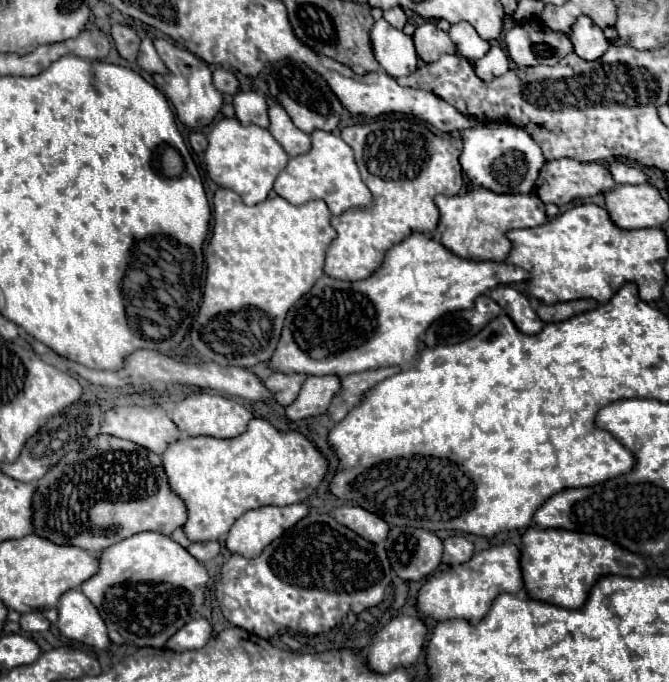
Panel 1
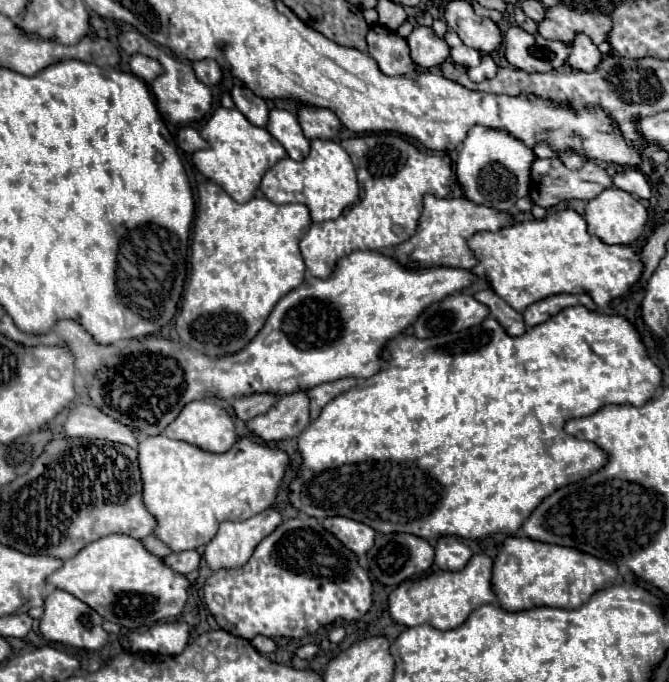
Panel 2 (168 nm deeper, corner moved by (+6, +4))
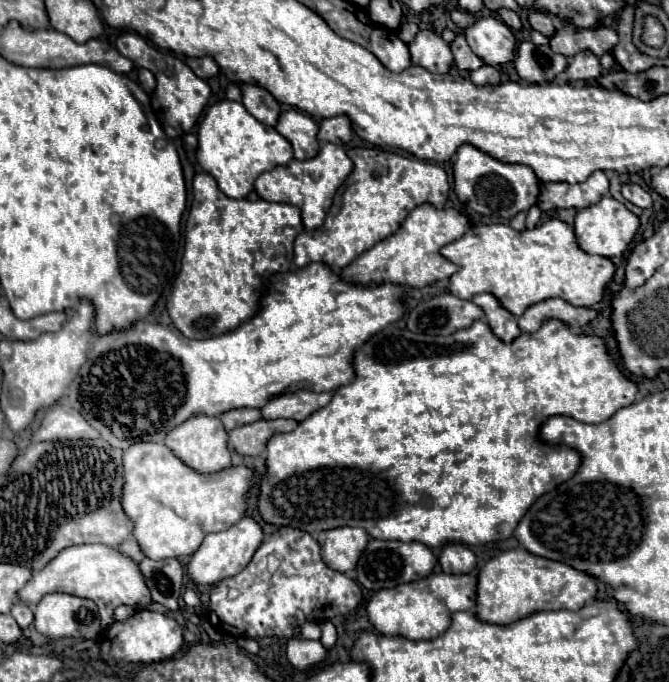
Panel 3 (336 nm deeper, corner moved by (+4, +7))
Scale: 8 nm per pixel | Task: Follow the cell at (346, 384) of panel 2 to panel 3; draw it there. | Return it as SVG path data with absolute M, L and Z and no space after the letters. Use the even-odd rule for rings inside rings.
M293 391L283 393L271 399L265 407L261 407L263 419L293 419L303 421L311 411L325 407L331 401L333 393L313 393L313 391Z

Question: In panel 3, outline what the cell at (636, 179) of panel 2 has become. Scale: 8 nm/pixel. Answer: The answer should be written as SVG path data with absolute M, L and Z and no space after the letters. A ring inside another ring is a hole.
M625 183L625 185L623 185L623 189L621 189L621 193L623 193L623 197L625 197L627 201L631 201L633 205L637 205L637 207L641 207L641 209L645 209L645 207L651 207L651 205L653 205L653 199L651 199L649 191L645 191L641 185Z

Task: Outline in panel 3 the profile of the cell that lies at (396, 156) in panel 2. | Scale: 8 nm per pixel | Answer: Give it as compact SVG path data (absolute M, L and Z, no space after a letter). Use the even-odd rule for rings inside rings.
M349 149L347 155L351 157L355 169L343 181L341 203L333 203L325 223L319 229L305 231L295 239L293 263L297 267L323 261L333 269L343 269L375 243L393 235L417 205L429 203L435 209L443 209L447 201L447 173L437 163L401 157L381 149Z

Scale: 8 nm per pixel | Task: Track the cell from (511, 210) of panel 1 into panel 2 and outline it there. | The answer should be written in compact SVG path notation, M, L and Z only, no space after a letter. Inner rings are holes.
M433 194L423 196L423 214L419 222L419 230L407 242L399 244L393 254L401 262L413 262L419 266L457 266L465 270L473 270L477 258L469 248L467 240L479 230L501 230L513 224L511 212L495 210L483 204L475 204L469 198L437 198Z

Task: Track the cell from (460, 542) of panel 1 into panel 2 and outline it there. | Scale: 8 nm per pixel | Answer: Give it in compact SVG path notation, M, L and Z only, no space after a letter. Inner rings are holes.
M443 536L435 546L435 564L441 570L461 570L473 556L471 548L455 536Z

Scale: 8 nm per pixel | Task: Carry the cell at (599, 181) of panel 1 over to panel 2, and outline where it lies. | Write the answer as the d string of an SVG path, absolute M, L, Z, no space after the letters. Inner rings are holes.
M537 158L533 162L533 168L531 168L531 188L529 188L529 196L535 204L543 206L543 208L551 208L555 204L559 204L561 200L573 200L573 198L581 198L581 200L591 200L595 198L599 192L603 192L605 188L609 188L613 182L611 182L611 176L601 168L597 166L595 162L585 162L583 168L579 170L569 170L563 166L561 160L541 160Z

